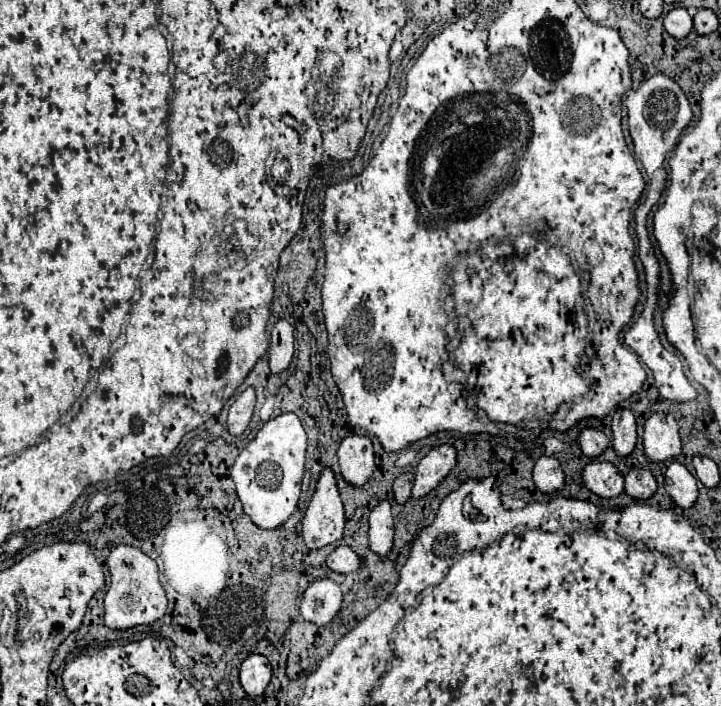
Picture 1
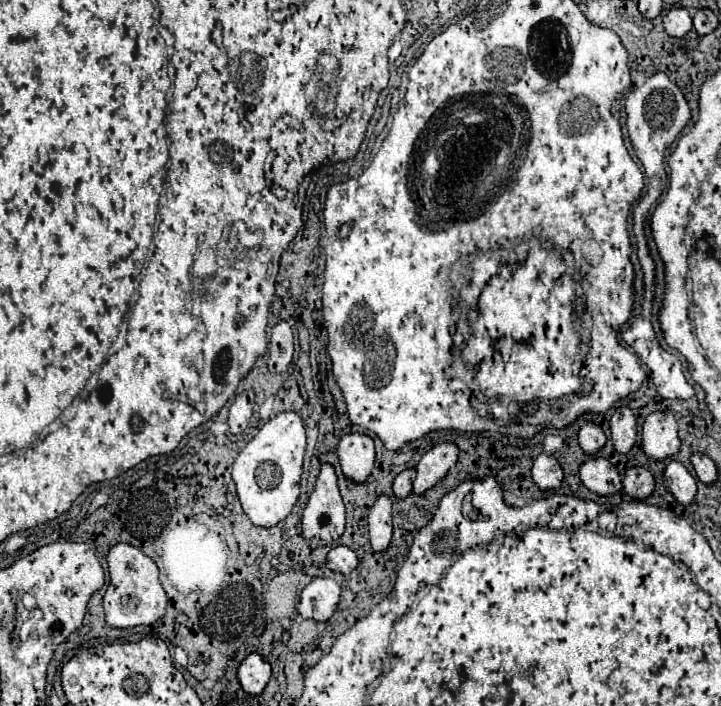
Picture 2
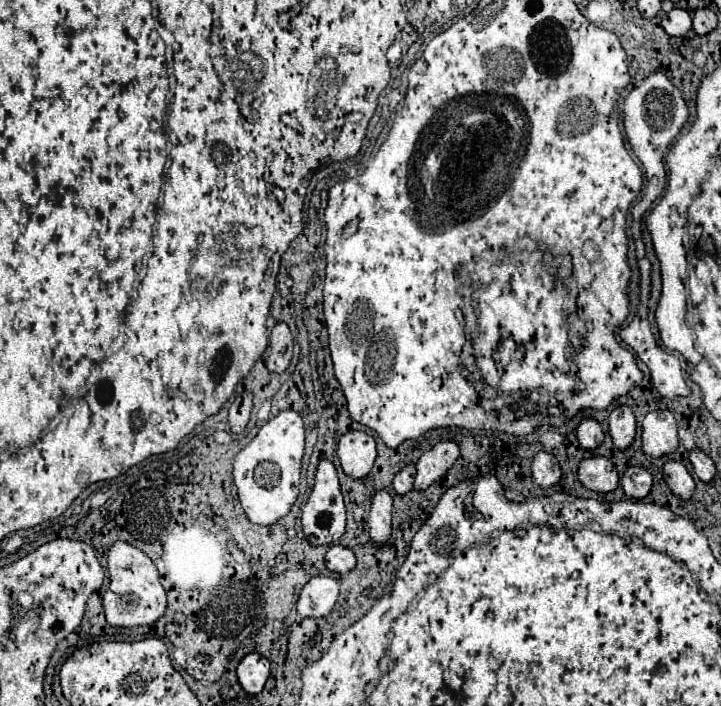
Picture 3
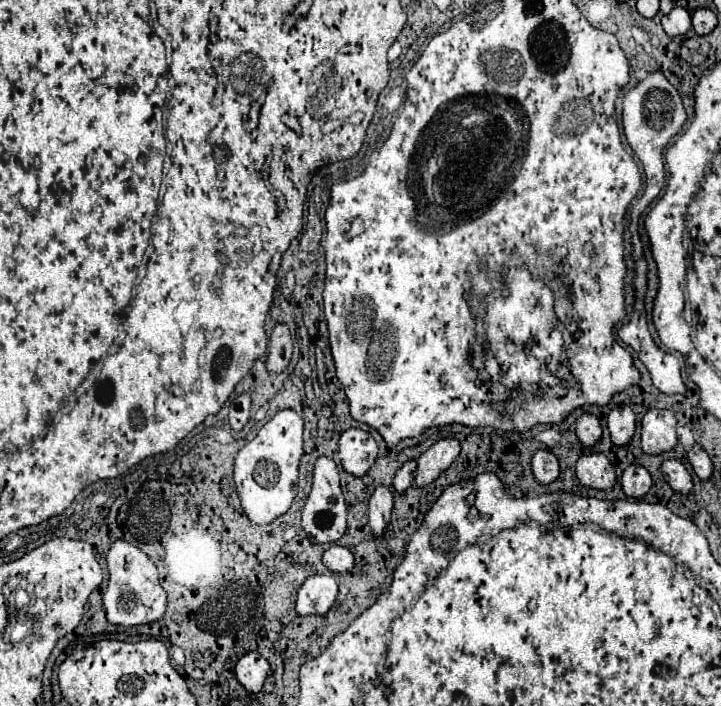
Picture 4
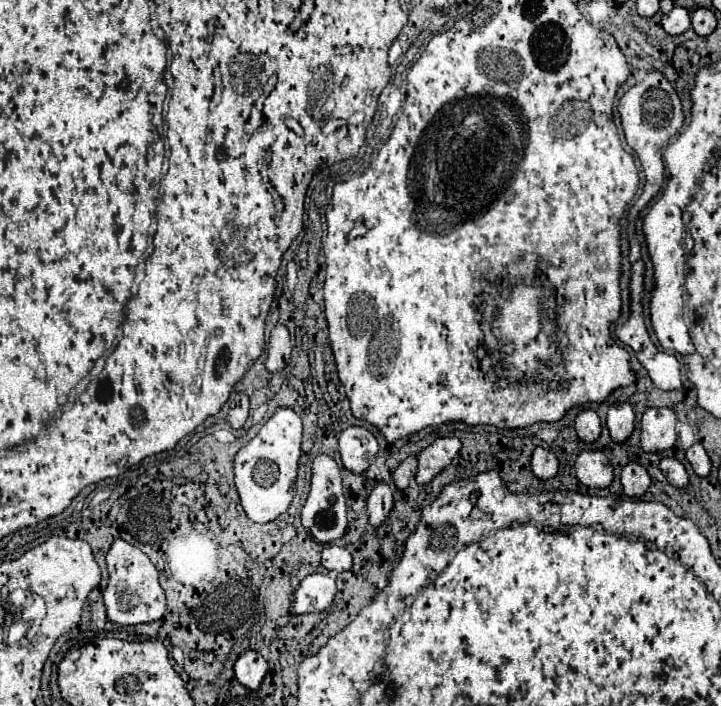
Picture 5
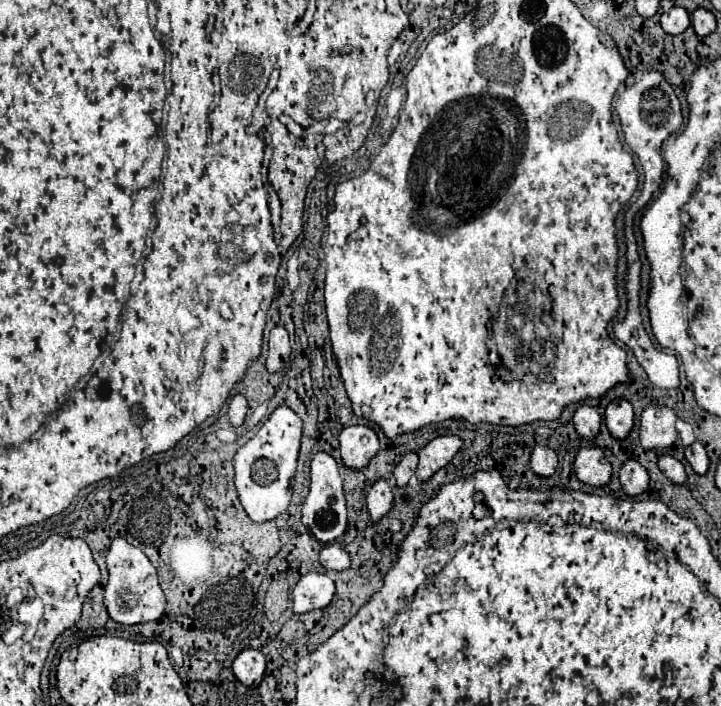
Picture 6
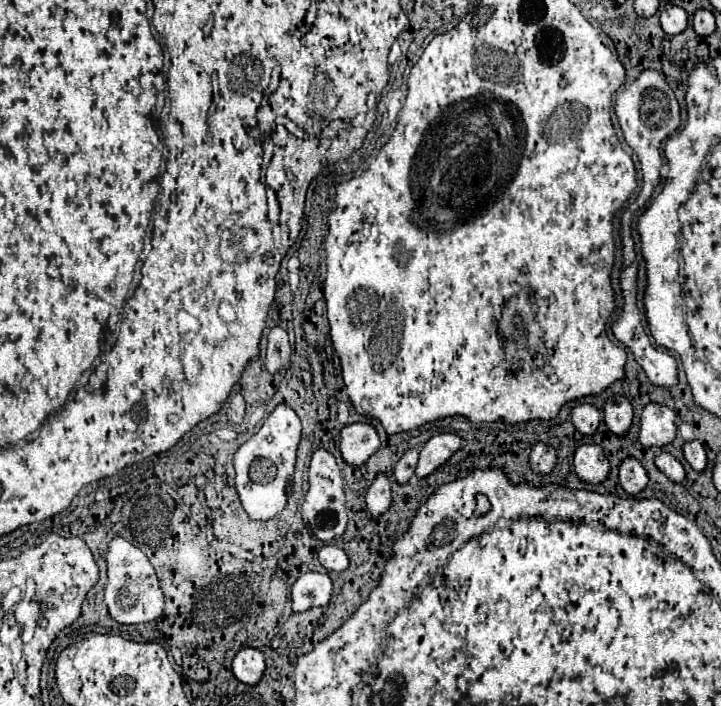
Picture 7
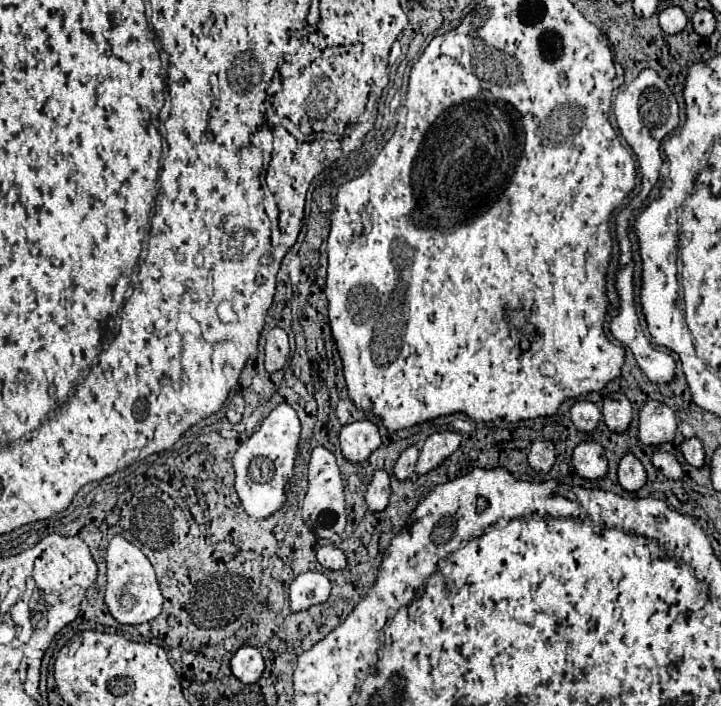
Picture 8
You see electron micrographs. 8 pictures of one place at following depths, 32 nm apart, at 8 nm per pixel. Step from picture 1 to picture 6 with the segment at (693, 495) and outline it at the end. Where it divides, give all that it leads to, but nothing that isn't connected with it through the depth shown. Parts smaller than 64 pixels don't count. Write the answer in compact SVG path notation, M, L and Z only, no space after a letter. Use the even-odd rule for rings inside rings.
M668 454L658 456L658 468L662 470L662 474L664 474L670 482L674 482L674 484L684 484L684 482L686 482L684 466L682 466L676 458L672 458L672 456L668 456Z

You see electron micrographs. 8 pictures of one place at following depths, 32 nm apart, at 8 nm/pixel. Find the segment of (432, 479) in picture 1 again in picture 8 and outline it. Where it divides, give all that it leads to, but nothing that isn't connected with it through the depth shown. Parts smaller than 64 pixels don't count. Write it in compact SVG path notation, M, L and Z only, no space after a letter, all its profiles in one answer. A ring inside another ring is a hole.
M434 432L426 438L420 456L418 456L418 464L416 464L416 472L418 474L426 474L432 468L436 468L444 458L448 458L454 450L458 450L462 442L462 436L458 432Z

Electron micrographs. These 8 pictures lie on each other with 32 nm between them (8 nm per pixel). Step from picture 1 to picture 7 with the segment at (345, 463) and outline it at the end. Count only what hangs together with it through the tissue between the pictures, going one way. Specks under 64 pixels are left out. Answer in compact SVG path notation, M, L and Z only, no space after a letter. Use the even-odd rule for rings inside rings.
M356 422L344 426L340 432L342 458L350 466L362 466L378 448L380 448L378 432L368 422Z

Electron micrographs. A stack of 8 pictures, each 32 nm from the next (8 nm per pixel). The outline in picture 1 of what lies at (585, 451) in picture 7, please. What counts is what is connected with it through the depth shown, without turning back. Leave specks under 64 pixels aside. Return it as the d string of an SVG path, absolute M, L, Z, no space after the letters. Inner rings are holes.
M590 460L582 468L582 480L590 492L602 498L612 498L624 492L624 476L610 462Z

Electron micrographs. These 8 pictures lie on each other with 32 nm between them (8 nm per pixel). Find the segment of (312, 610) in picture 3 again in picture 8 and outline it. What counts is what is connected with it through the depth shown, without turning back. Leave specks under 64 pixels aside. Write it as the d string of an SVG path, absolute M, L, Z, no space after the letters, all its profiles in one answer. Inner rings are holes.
M322 572L298 574L288 588L288 596L292 612L300 612L314 604L322 604L330 596L330 580Z

